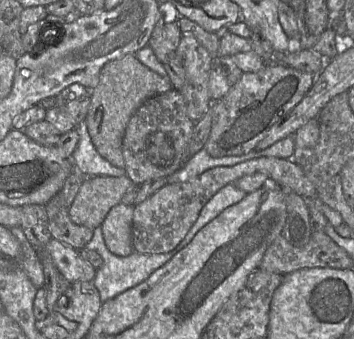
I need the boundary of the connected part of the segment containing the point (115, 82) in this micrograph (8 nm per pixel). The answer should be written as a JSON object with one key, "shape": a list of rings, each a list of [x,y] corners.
{"shape":[[[126,54],[105,63],[97,85],[91,90],[86,116],[88,132],[98,153],[113,166],[124,169],[122,143],[130,118],[147,99],[172,89],[169,79],[149,69],[135,54]]]}

